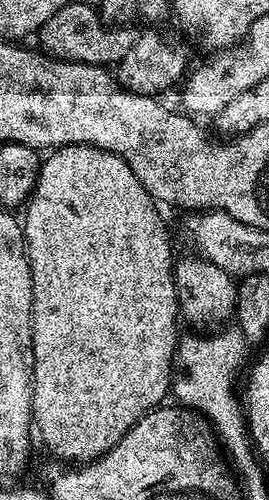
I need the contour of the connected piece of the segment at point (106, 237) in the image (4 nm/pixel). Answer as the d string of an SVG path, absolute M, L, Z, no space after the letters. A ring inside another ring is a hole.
M62 146L59 150L49 153L43 159L36 180L36 186L32 190L32 195L26 203L25 214L22 214L22 225L24 228L24 242L28 246L28 263L30 264L30 272L32 273L32 351L34 352L34 384L32 385L32 420L34 423L35 433L53 450L55 457L65 464L87 464L100 458L110 448L114 448L118 444L118 440L122 440L122 436L126 436L126 432L130 432L130 428L134 428L134 424L138 424L138 420L142 420L150 411L157 409L161 405L160 402L164 397L169 397L172 380L174 377L174 363L176 360L176 344L180 341L182 333L182 317L180 313L179 296L176 292L176 272L174 269L174 257L172 258L172 238L168 235L168 226L164 223L164 218L160 215L161 207L156 199L150 197L146 192L146 188L142 188L142 184L138 180L138 176L134 176L134 172L130 172L127 164L116 154L111 154L105 150L98 149L97 146Z

